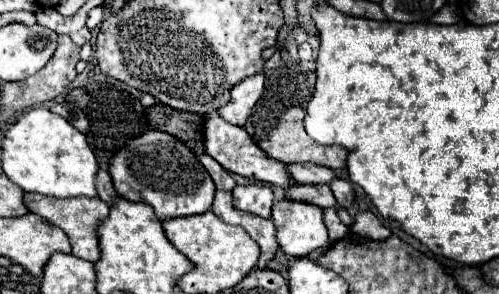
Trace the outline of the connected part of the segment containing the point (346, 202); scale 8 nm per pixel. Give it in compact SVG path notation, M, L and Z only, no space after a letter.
M335 178L331 182L331 190L339 202L339 206L343 208L349 208L353 202L355 202L355 192L353 192L353 186L349 180L343 180L343 178Z

